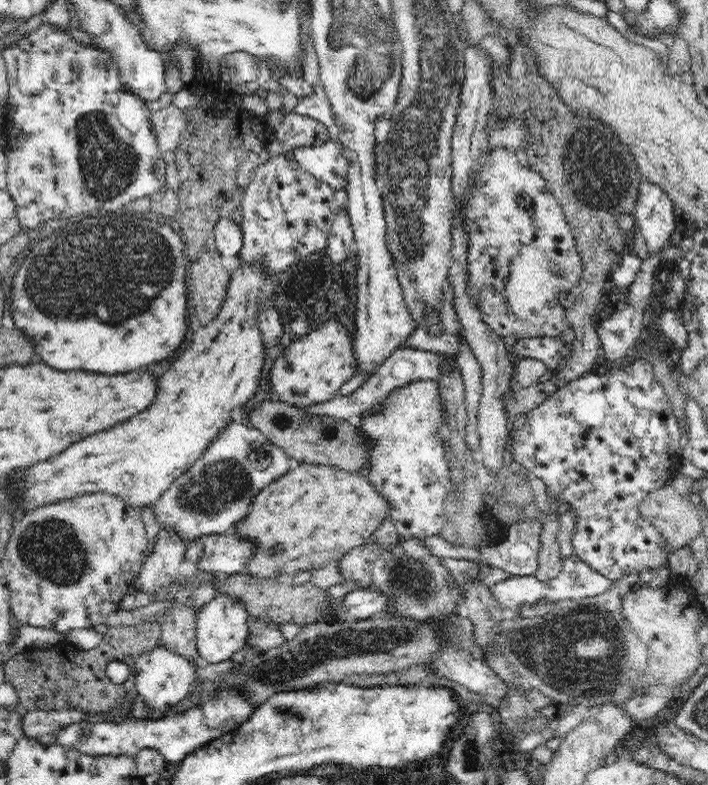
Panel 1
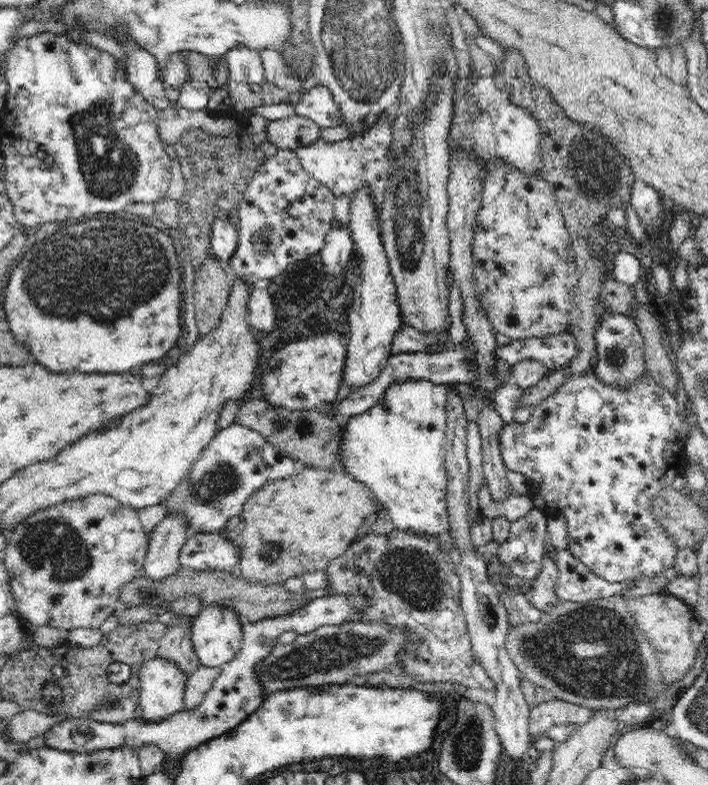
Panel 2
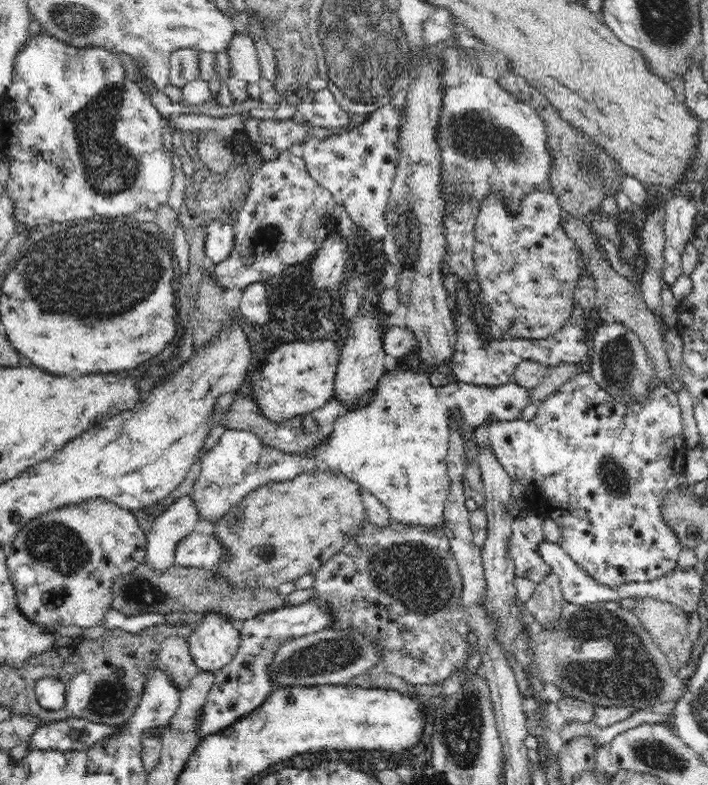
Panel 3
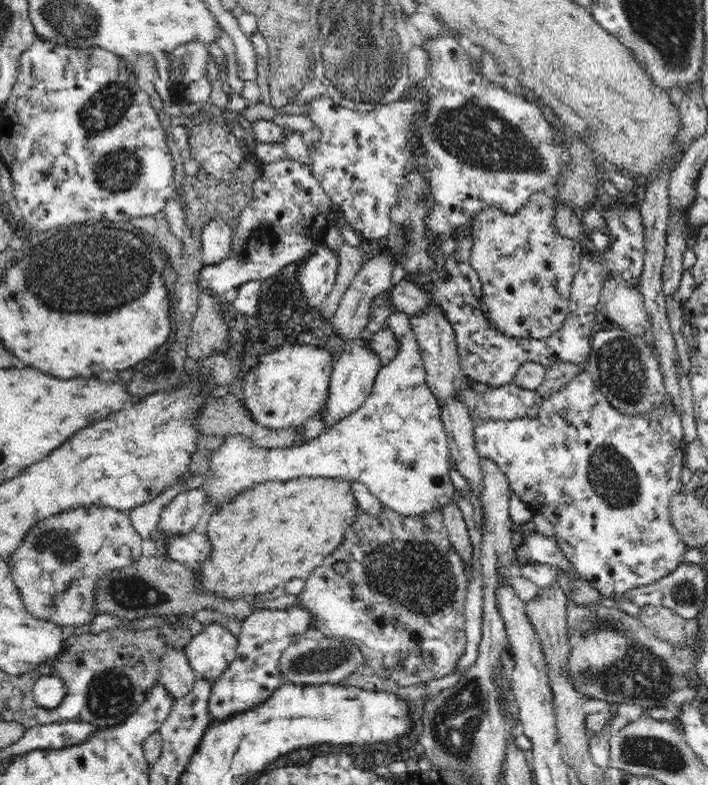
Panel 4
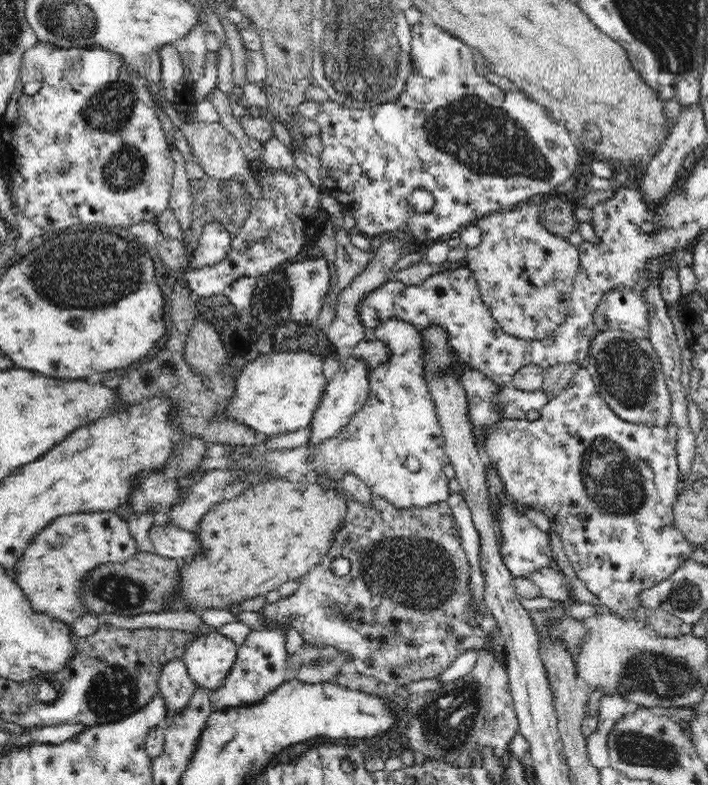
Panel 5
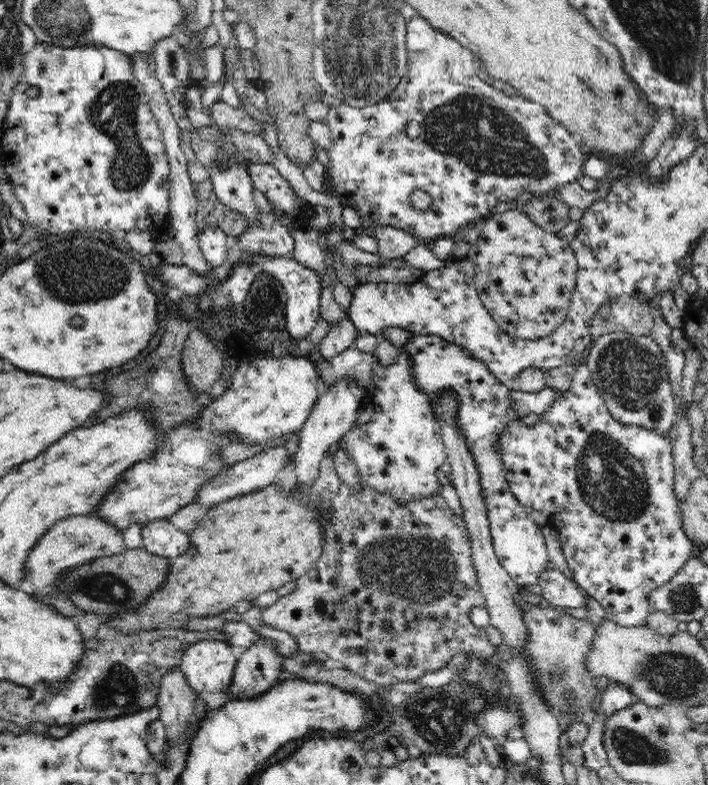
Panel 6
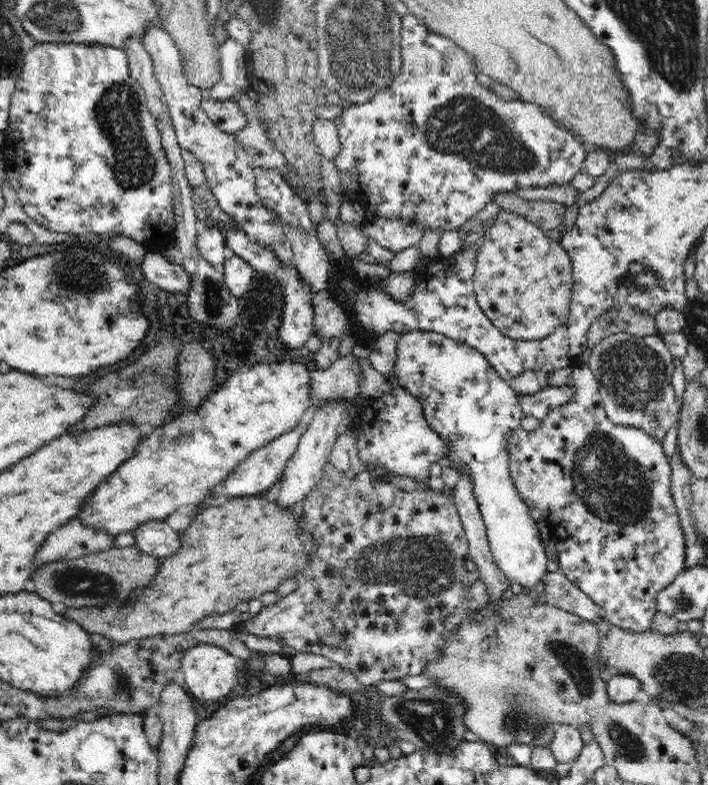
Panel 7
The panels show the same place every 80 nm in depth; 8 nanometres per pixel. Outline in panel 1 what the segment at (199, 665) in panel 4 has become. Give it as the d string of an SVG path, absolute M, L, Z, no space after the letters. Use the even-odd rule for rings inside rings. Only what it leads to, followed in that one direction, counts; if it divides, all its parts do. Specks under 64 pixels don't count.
M227 592L217 593L212 600L197 612L196 637L199 655L208 663L228 660L242 650L249 636L249 610L239 596Z

